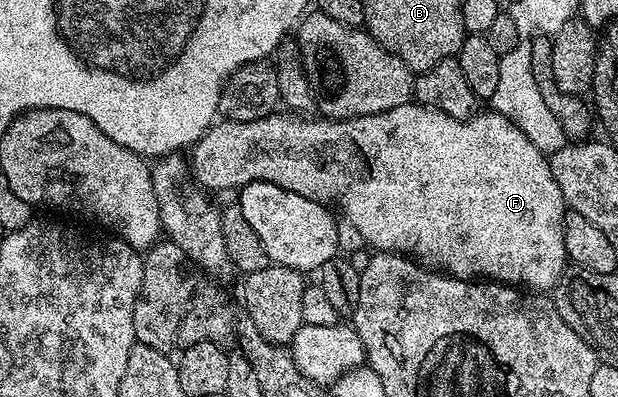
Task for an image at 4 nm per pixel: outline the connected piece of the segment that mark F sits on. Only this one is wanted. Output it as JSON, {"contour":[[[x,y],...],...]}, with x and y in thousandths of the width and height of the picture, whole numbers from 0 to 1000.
{"contour":[[[668,254],[638,275],[625,275],[625,285],[583,290],[578,300],[498,300],[505,295],[487,295],[479,285],[442,285],[417,305],[350,305],[309,373],[307,441],[325,474],[343,486],[430,456],[437,466],[469,476],[469,486],[482,486],[482,496],[502,496],[502,506],[515,506],[532,524],[550,519],[549,539],[557,539],[565,567],[608,632],[634,632],[649,647],[665,647],[688,678],[723,688],[741,703],[840,718],[867,738],[892,736],[921,670],[913,605],[916,514],[909,476],[903,476],[903,456],[896,456],[888,393],[874,380],[871,365],[864,365],[864,355],[858,355],[858,345],[851,345],[851,335],[845,335],[845,325],[838,325],[838,315],[832,315],[817,290],[807,290],[794,275],[785,280],[785,290],[772,285],[762,300],[736,300],[701,270],[686,270]]]}

